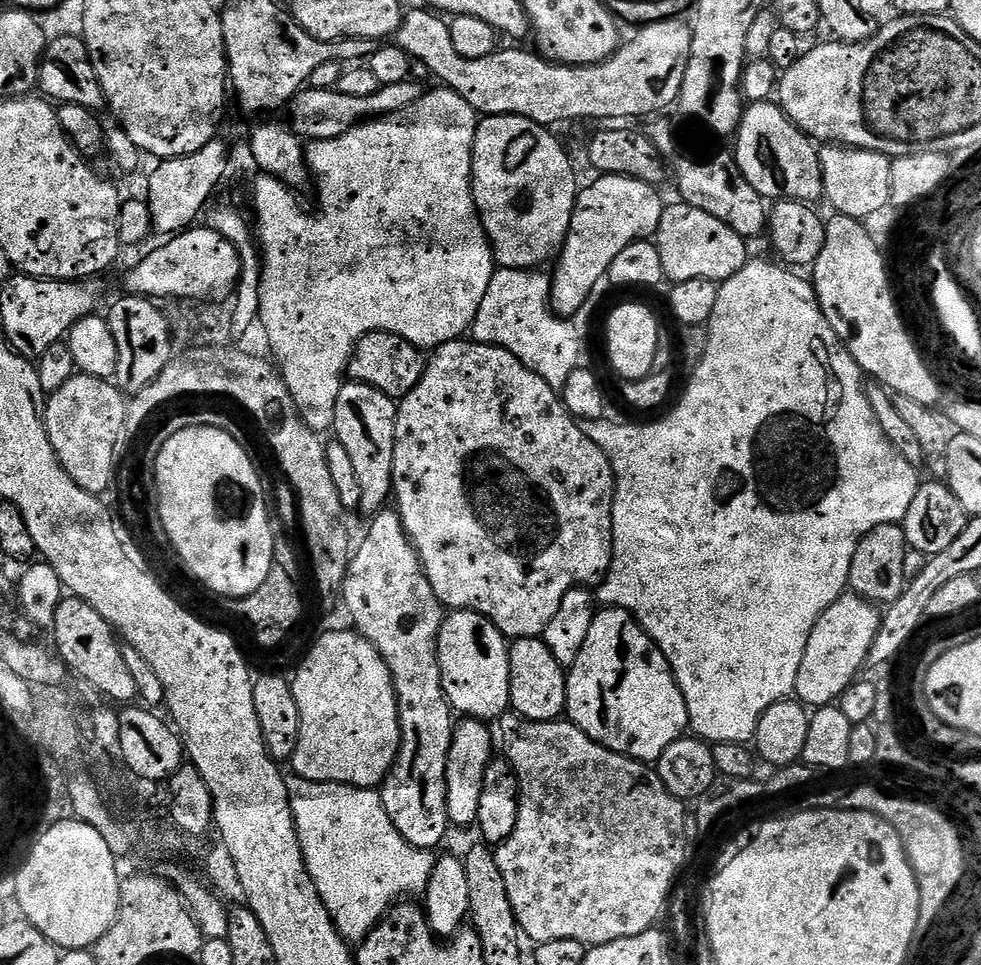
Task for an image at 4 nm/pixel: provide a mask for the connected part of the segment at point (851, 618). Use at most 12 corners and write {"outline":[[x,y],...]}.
{"outline":[[839,596],[818,618],[795,699],[835,705],[866,668],[881,609]]}

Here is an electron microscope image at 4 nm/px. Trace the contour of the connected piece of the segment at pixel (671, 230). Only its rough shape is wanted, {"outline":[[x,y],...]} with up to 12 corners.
{"outline":[[669,203],[654,243],[669,281],[729,280],[745,237]]}

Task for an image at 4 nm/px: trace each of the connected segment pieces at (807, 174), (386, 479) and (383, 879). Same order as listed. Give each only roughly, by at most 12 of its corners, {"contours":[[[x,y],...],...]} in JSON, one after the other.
{"contours":[[[749,103],[736,165],[765,201],[823,197],[817,145],[779,103]],[[340,386],[334,436],[358,474],[361,513],[393,495],[397,401]],[[287,782],[306,870],[343,940],[423,897],[437,853],[377,789]]]}

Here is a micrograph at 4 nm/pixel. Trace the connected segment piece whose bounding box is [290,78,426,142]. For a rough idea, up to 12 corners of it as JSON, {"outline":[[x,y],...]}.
{"outline":[[409,78],[369,96],[305,87],[290,127],[308,142],[406,110],[424,96]]}

